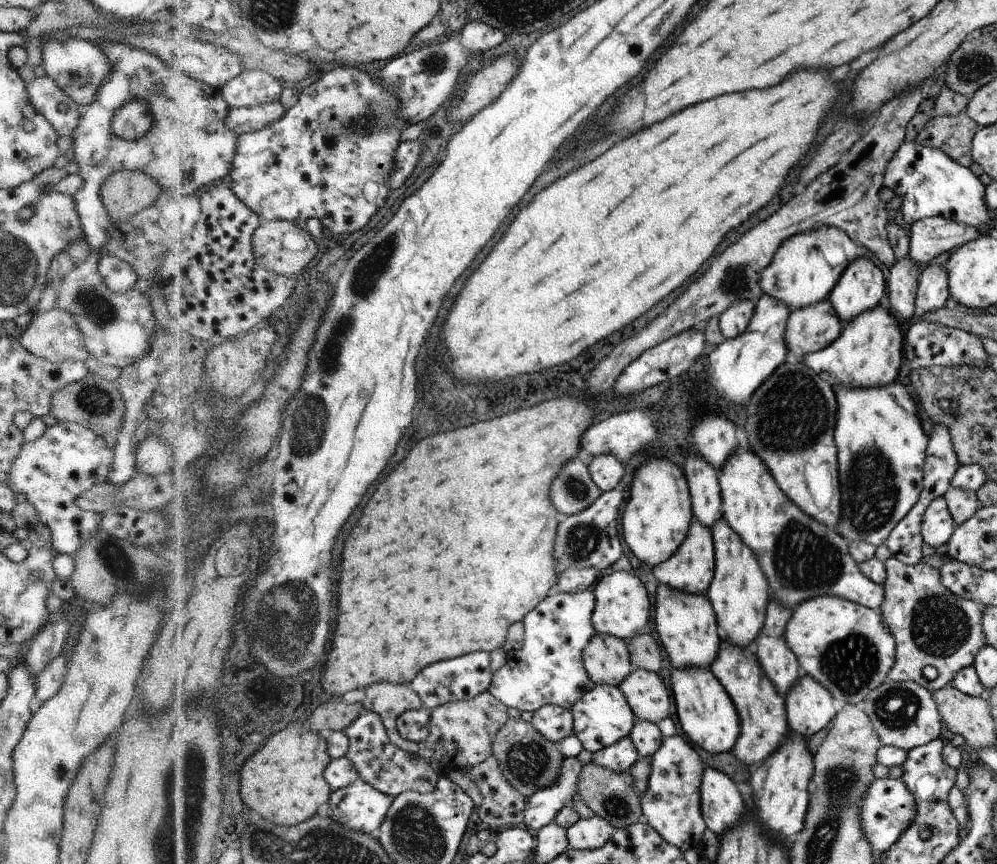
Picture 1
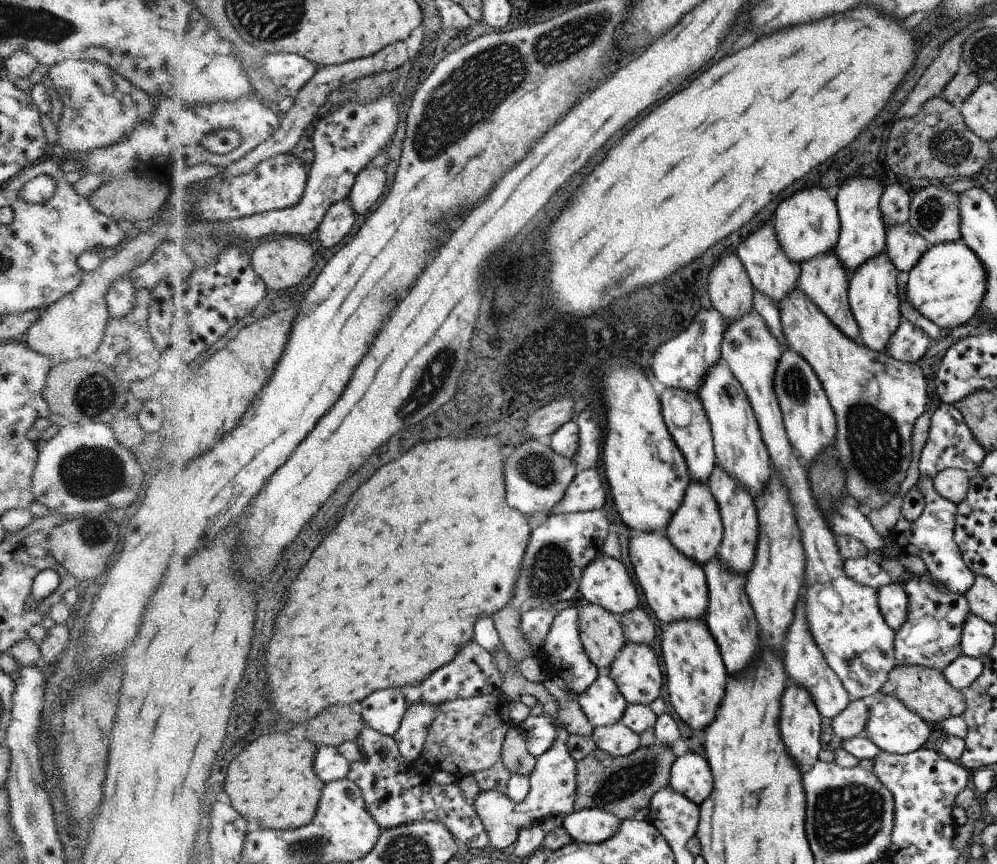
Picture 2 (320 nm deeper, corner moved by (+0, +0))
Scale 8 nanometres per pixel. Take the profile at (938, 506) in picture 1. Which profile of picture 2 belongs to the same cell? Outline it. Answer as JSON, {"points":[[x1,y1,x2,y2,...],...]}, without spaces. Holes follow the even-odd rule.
{"points":[[920,477,917,488,925,498,923,513,916,520,906,520,900,516,895,524,890,540,898,546,900,554,919,556,927,566,934,584,946,588,954,594,966,594,972,588,976,575,966,566,961,549,954,538,956,532,957,503,953,503,945,496,938,494,933,485,933,478]]}

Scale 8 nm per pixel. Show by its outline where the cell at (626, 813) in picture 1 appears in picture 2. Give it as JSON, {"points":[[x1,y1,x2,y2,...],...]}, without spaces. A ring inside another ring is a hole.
{"points":[[656,738,651,745,640,746,628,756,611,756,596,749,577,762,576,810,603,808,622,820,632,819,640,808,648,808,654,794,669,785,669,774,676,764,672,747]]}

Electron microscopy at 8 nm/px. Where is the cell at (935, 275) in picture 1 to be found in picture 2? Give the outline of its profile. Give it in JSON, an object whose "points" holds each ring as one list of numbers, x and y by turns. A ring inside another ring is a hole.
{"points":[[902,322,884,353,902,362,918,363,926,354,931,338,913,322]]}

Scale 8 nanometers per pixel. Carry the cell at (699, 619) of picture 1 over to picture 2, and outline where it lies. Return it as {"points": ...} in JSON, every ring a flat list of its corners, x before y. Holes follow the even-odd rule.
{"points":[[632,531,629,538,629,556,634,576,638,579,642,594,654,616,668,623,682,619,704,619,709,606,709,587,704,566,682,554,664,531]]}

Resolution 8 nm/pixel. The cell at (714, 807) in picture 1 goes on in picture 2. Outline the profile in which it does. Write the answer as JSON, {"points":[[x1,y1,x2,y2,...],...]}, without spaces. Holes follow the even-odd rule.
{"points":[[684,750,672,766,669,785,680,794,685,794,698,805,706,801,713,792,713,772,709,762,702,756]]}

